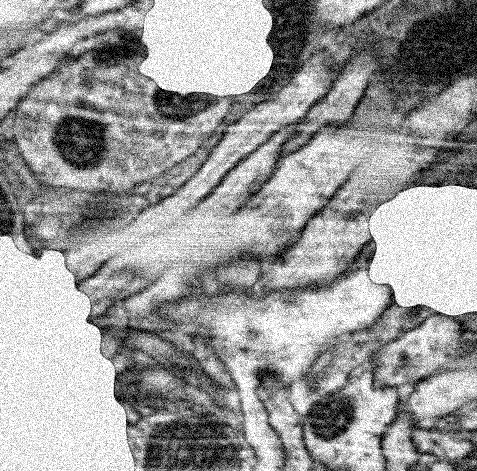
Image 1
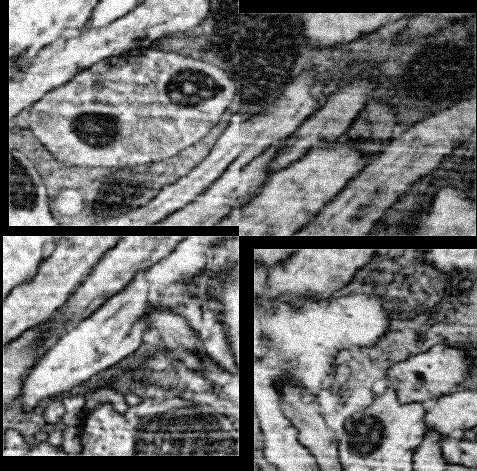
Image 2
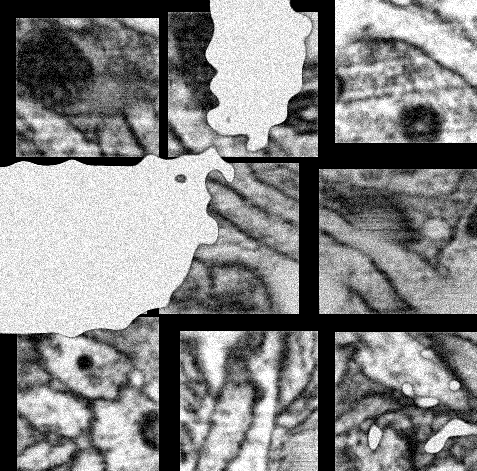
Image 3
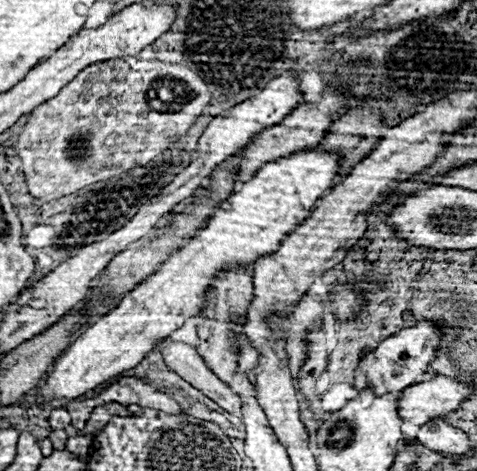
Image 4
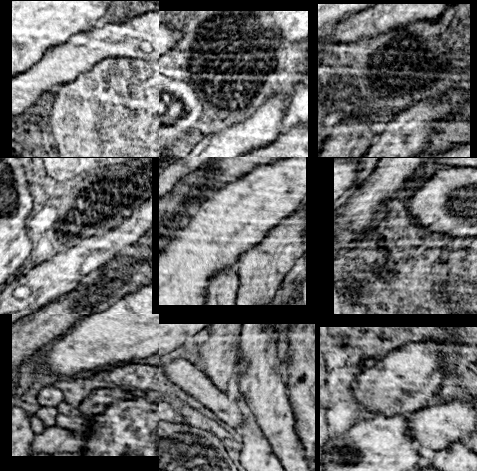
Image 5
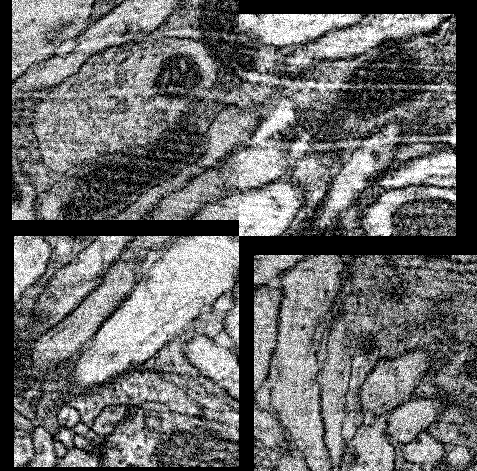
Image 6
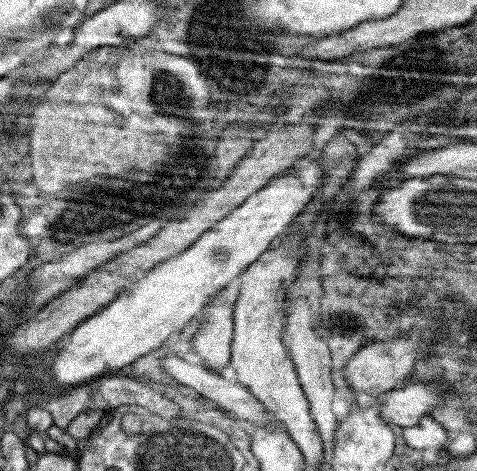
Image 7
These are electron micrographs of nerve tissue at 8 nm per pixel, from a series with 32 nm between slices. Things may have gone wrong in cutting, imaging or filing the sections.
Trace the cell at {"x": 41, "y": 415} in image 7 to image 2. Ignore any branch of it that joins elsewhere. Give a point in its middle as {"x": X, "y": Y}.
{"x": 56, "y": 413}

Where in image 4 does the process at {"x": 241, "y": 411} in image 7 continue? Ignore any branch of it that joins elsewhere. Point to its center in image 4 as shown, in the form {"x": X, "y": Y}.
{"x": 185, "y": 361}

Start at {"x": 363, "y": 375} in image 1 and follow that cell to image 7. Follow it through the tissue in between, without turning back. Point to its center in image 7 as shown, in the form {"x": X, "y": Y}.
{"x": 363, "y": 445}

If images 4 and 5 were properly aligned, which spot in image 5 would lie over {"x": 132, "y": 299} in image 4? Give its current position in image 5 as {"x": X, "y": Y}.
{"x": 126, "y": 307}

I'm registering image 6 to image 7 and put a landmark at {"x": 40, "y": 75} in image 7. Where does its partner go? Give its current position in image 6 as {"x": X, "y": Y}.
{"x": 42, "y": 82}

